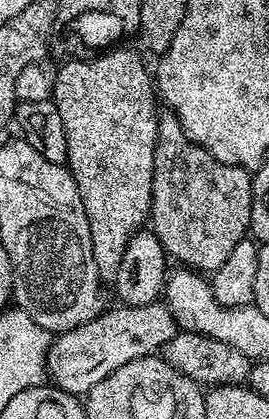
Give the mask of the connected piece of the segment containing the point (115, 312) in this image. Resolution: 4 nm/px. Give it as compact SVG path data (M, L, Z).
M160 300L149 305L125 305L120 308L106 308L95 319L66 333L56 334L50 340L45 367L48 380L56 388L74 395L89 393L99 379L107 379L111 371L119 371L123 363L164 350L165 344L178 332L173 312Z

